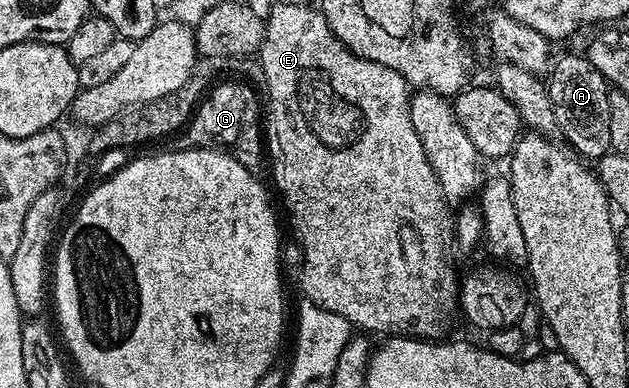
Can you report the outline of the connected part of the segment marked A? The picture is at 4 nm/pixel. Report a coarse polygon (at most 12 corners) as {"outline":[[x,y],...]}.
{"outline":[[586,55],[548,73],[561,140],[611,152],[607,79]]}

